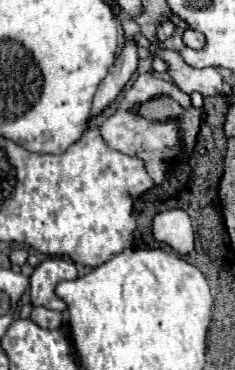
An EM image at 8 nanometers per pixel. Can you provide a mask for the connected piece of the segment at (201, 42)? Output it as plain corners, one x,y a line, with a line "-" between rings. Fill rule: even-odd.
186,29
184,31
184,43
192,49
202,49
206,45
206,37
200,33
200,31
194,31
194,29

